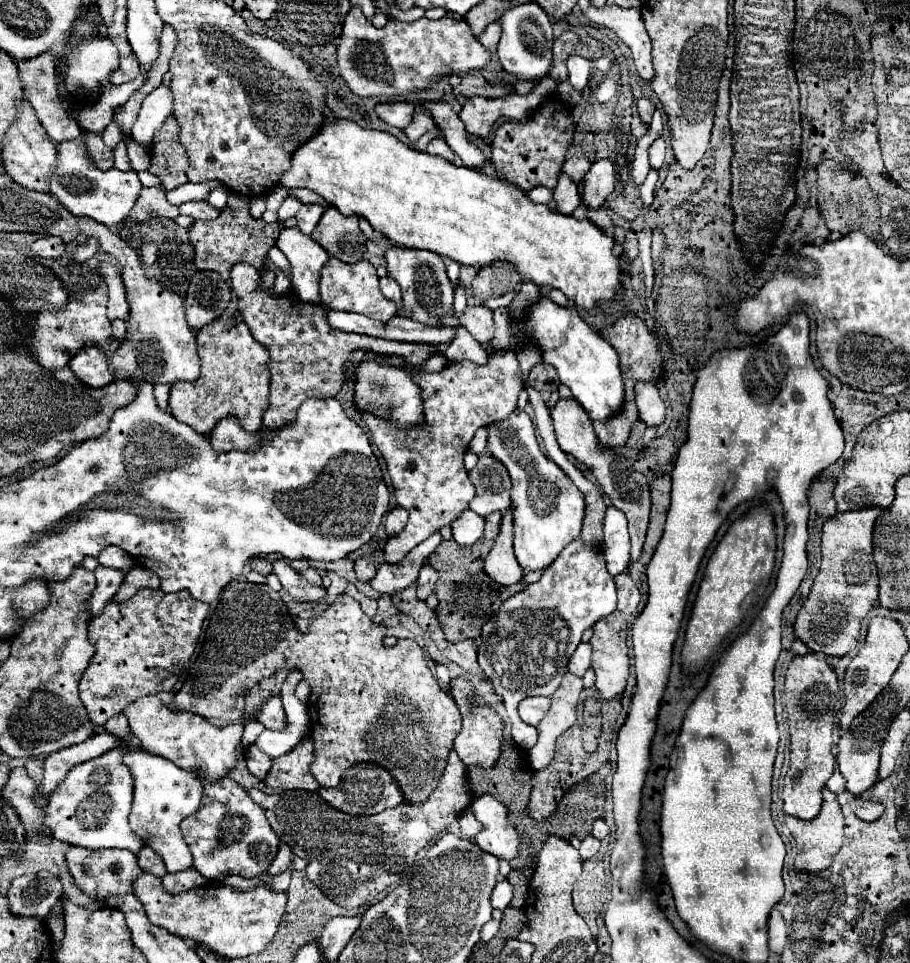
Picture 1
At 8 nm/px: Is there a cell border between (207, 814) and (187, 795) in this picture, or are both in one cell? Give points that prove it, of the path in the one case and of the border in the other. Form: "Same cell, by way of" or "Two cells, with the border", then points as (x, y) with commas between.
Two cells, with the border (193, 866), (193, 855), (184, 841), (180, 831), (180, 823), (186, 817), (192, 816), (192, 813), (195, 813), (200, 808), (204, 794), (203, 779)

